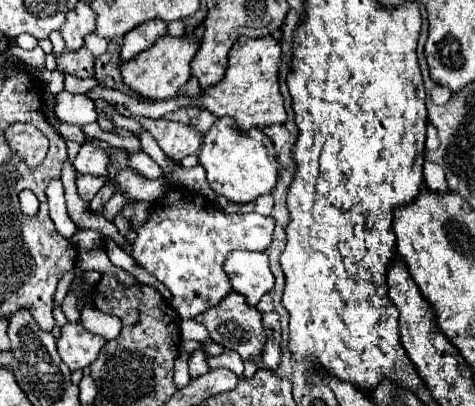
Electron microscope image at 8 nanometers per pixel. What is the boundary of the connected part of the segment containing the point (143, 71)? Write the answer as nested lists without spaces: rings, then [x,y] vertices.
[[[183,34],[183,36],[161,36],[157,42],[147,48],[145,52],[133,56],[129,62],[121,66],[121,76],[125,84],[135,90],[137,94],[149,98],[149,100],[167,100],[177,96],[179,88],[191,78],[191,68],[189,62],[197,54],[199,40],[195,34]]]

